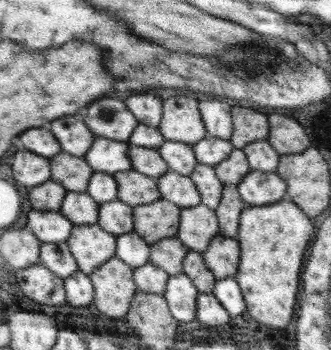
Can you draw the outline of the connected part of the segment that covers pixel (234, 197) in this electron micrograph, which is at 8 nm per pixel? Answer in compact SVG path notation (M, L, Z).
M224 185L219 206L215 214L219 223L219 234L234 237L238 233L241 211L246 207L236 185Z

